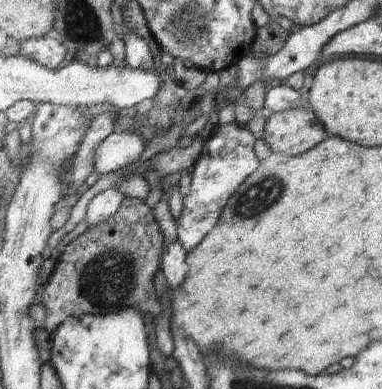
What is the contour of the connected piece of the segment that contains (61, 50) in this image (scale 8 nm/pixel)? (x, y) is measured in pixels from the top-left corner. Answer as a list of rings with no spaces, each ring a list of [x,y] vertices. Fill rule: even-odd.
[[[45,35],[19,43],[19,54],[40,64],[44,69],[57,70],[68,52],[59,41]]]

